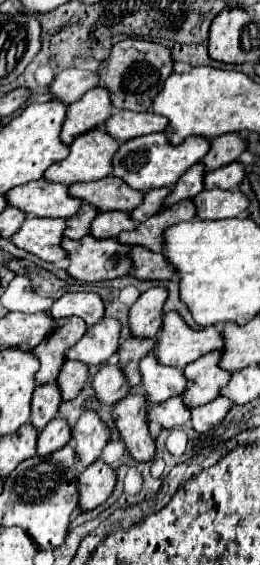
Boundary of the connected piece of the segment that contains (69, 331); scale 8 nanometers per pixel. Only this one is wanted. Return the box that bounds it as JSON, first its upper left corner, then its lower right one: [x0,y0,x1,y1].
[35,317,87,383]

